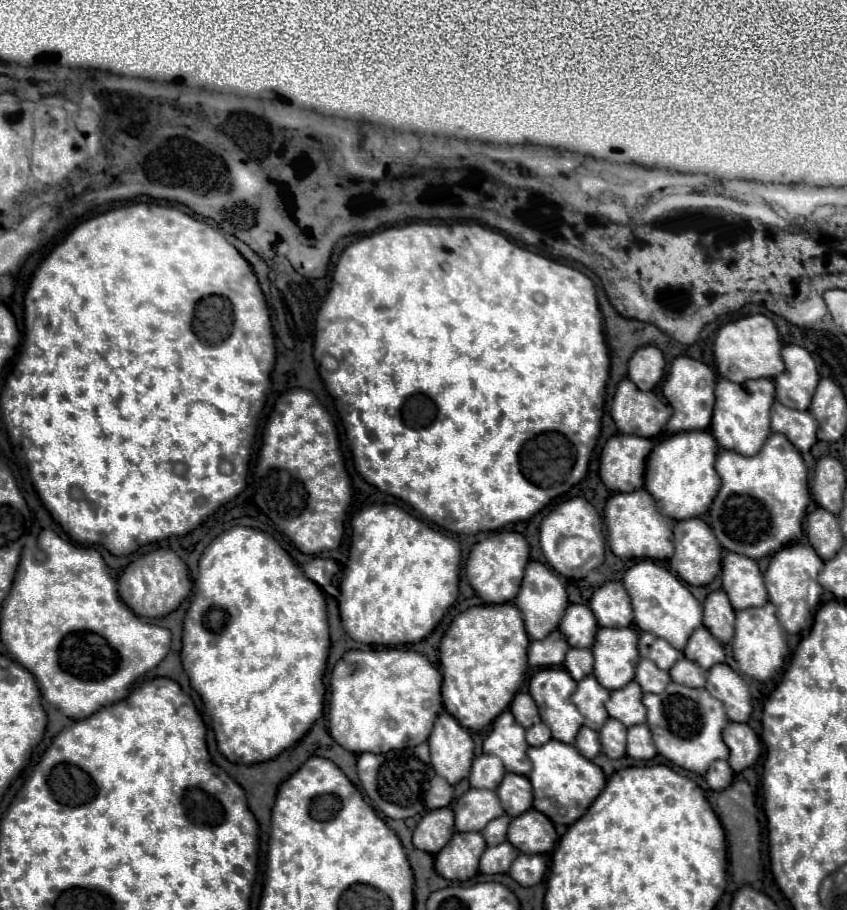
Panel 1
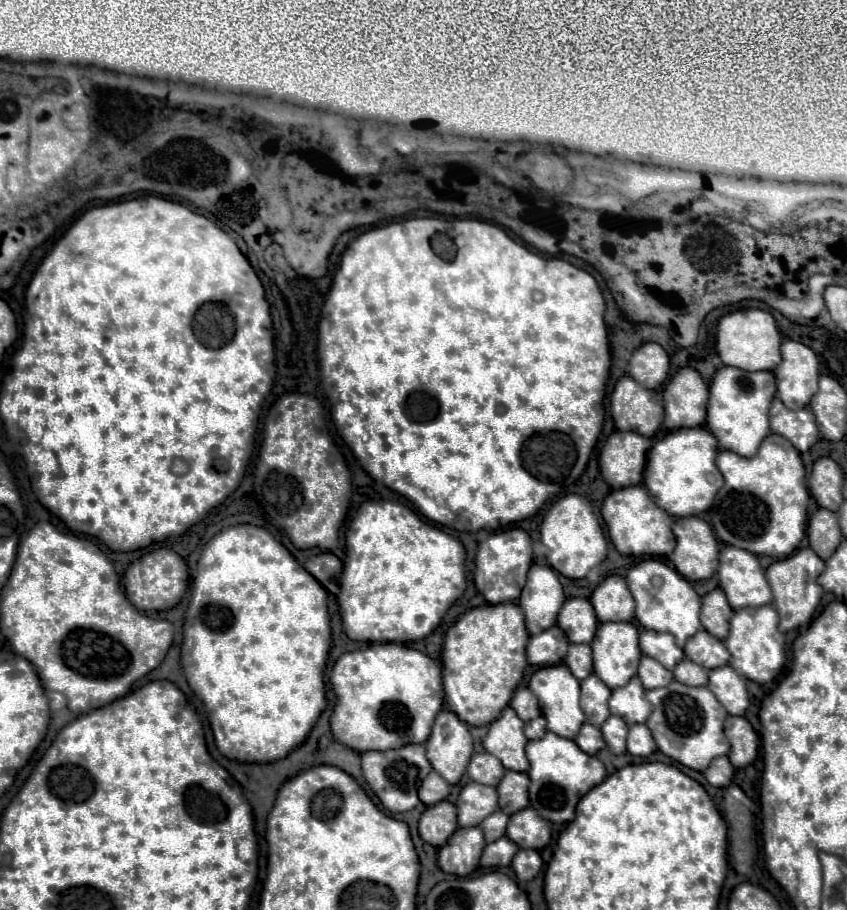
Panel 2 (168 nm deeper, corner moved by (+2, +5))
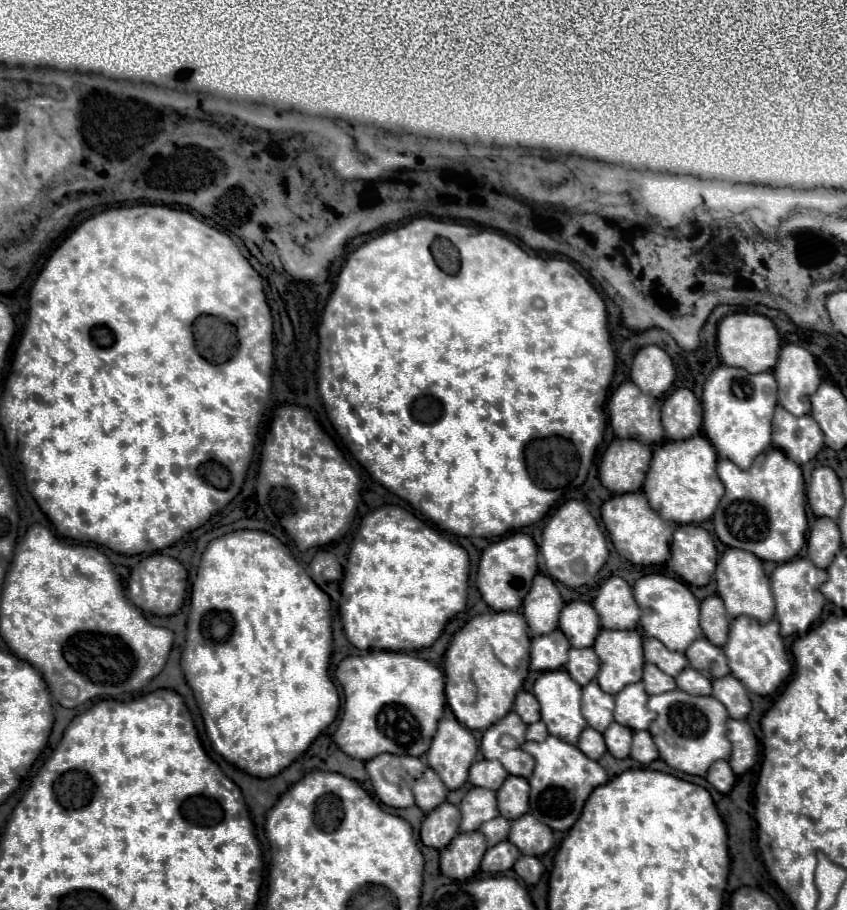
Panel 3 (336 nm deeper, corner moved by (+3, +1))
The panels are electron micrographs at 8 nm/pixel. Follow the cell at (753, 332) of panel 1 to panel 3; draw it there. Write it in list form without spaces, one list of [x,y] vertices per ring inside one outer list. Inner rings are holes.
[[[732,313],[718,325],[718,353],[726,365],[738,365],[748,373],[770,371],[780,351],[780,335],[768,317],[756,313]]]

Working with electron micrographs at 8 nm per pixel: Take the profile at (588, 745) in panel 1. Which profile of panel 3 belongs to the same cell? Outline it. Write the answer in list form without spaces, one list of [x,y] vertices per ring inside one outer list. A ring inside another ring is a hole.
[[[592,727],[584,729],[578,741],[578,749],[582,749],[582,753],[586,753],[590,759],[600,759],[606,753],[606,743],[604,743],[602,733],[598,733]]]

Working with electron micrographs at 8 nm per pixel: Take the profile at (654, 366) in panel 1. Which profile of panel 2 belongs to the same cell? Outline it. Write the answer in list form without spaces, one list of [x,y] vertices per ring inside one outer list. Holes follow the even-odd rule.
[[[643,343],[629,359],[629,375],[647,389],[657,389],[669,373],[669,357],[657,343]]]

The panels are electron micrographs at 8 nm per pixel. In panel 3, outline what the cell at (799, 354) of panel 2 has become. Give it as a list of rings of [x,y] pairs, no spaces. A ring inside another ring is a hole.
[[[784,345],[774,367],[774,377],[780,387],[778,403],[792,415],[810,413],[810,397],[820,385],[818,365],[812,353],[800,345]]]

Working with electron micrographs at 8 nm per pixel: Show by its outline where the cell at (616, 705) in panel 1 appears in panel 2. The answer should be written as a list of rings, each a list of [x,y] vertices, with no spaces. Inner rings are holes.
[[[633,677],[627,685],[613,689],[609,699],[609,709],[613,715],[623,717],[627,725],[647,721],[651,713],[651,703],[645,699],[645,689],[639,677]]]

